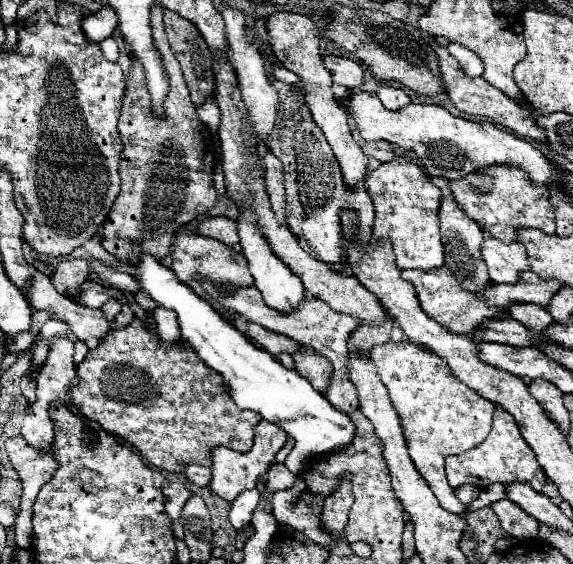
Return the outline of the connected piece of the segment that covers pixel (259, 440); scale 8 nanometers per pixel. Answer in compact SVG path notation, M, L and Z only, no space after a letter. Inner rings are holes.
M259 421L255 427L255 443L253 443L251 451L237 453L237 451L223 447L223 445L213 447L211 449L211 463L213 465L211 465L209 489L227 501L233 501L245 489L253 489L257 485L257 481L269 471L271 463L275 461L277 451L285 445L285 439L287 439L287 435L283 433L283 429L279 429L277 425L271 425L269 421ZM215 453L217 453L217 459L215 459Z

